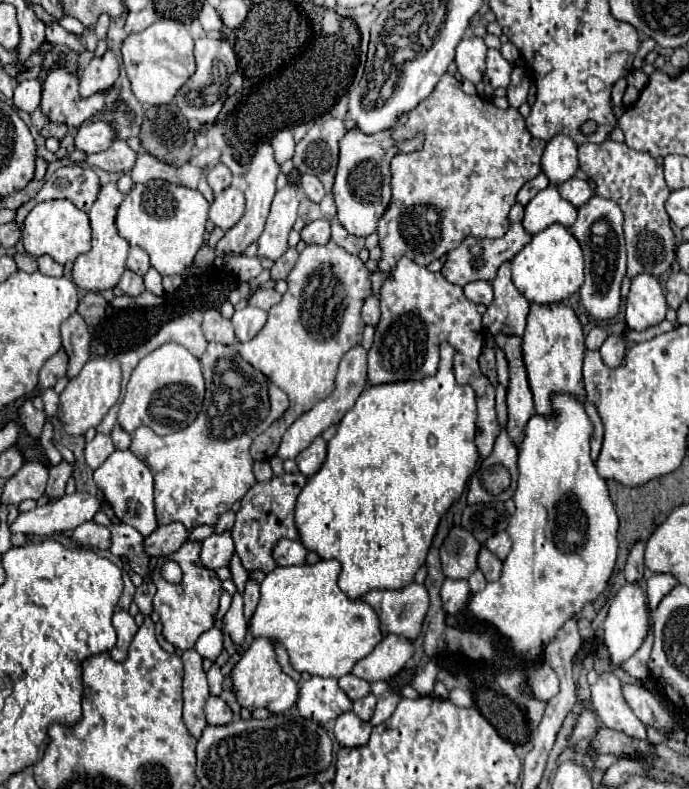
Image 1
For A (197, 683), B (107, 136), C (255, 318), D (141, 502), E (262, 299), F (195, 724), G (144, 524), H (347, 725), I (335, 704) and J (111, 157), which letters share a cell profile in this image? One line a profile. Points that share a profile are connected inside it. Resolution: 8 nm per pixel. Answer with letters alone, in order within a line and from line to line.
A F
B
C
D G
E
H
I
J

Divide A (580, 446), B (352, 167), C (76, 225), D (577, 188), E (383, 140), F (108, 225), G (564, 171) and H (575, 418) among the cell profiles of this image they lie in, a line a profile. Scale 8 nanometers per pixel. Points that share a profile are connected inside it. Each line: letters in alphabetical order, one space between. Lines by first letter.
A H
B E
C
D
F
G

